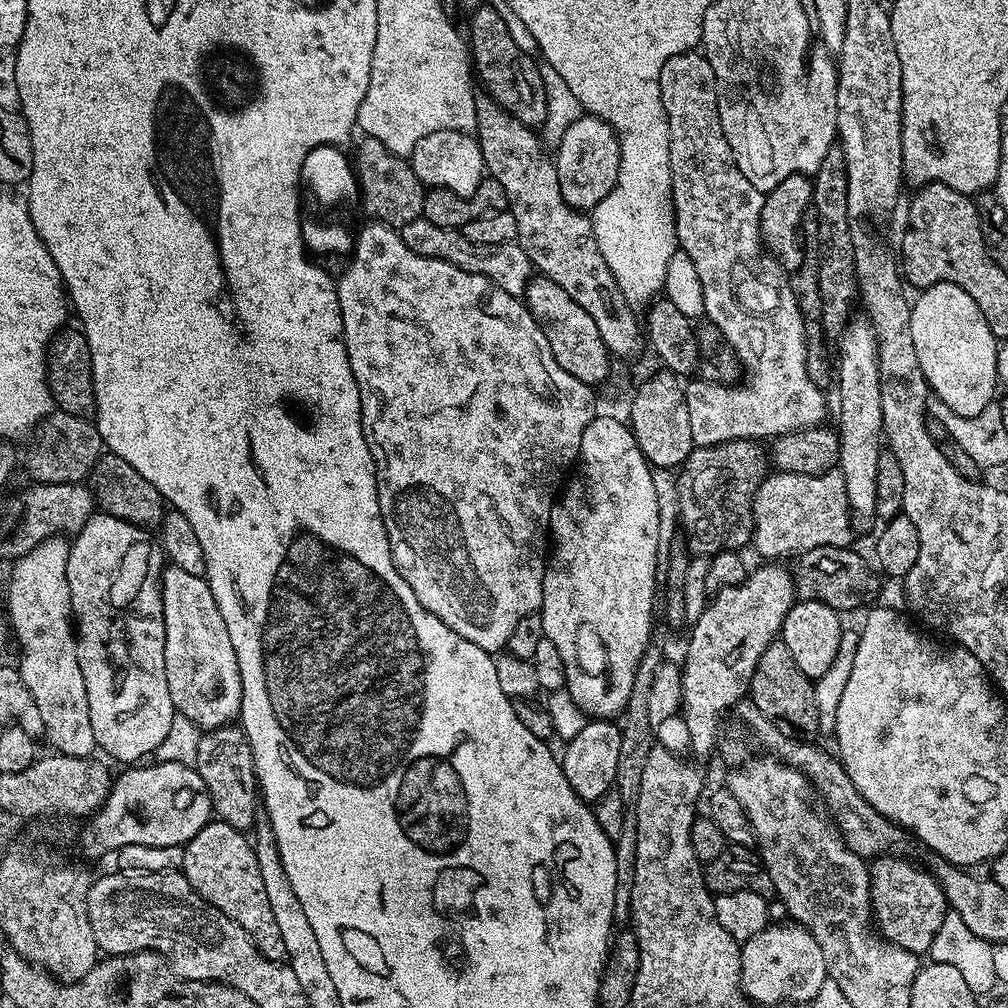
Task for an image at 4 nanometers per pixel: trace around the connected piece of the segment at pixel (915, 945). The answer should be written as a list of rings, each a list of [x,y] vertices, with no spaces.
[[[885,854],[871,865],[872,914],[879,935],[889,944],[917,954],[927,953],[946,911],[943,891],[927,867],[919,868],[897,854]]]

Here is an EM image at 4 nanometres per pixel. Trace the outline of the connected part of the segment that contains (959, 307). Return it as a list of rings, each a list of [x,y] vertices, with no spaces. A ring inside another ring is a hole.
[[[936,283],[932,287],[923,289],[917,296],[919,297],[912,304],[910,334],[913,335],[914,350],[917,351],[918,362],[922,366],[923,376],[928,382],[931,393],[937,398],[939,403],[950,407],[950,410],[954,410],[956,414],[960,414],[963,417],[974,417],[976,414],[980,414],[988,404],[993,403],[995,399],[994,392],[998,390],[997,356],[999,341],[993,331],[990,330],[989,323],[986,322],[985,315],[982,314],[982,310],[979,309],[974,298],[970,297],[970,294],[966,290],[962,290],[960,286],[955,286],[954,283]]]

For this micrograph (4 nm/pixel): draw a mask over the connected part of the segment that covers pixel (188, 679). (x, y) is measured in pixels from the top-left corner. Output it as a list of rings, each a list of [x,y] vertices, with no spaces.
[[[168,564],[160,575],[160,589],[166,626],[166,681],[177,713],[190,718],[201,730],[233,723],[242,706],[242,680],[230,630],[226,630],[207,579]]]

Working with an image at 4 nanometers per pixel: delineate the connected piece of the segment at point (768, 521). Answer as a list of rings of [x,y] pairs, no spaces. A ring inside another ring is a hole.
[[[829,470],[817,476],[795,476],[789,472],[766,475],[753,498],[752,516],[751,543],[764,558],[791,557],[822,546],[847,548],[854,539],[852,519],[848,517],[846,486],[838,470]]]

